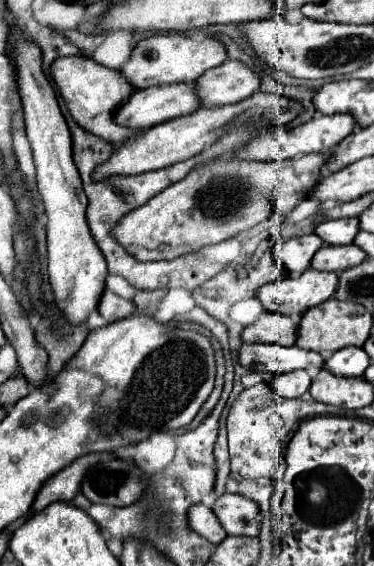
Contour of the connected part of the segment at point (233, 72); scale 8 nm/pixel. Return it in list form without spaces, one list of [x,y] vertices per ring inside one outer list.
[[[224,60],[196,80],[194,92],[202,106],[224,106],[252,96],[258,86],[260,80],[250,68],[236,60]]]

